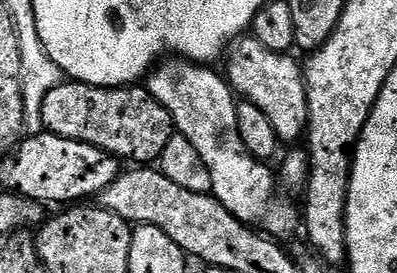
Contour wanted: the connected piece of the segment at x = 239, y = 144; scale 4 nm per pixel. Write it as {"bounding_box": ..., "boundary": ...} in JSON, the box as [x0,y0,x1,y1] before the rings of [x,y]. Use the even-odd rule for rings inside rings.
{"bounding_box":[148,59,300,239],"boundary":[[[185,59],[171,60],[171,65],[162,63],[149,74],[148,88],[150,94],[159,101],[172,115],[175,130],[196,147],[200,159],[206,164],[208,175],[212,175],[212,196],[221,203],[237,221],[251,226],[274,239],[290,237],[300,229],[300,209],[290,201],[281,201],[279,186],[276,184],[276,173],[269,169],[265,160],[253,157],[244,147],[242,136],[238,130],[238,114],[232,111],[236,105],[236,94],[230,88],[221,72],[213,73],[213,68],[203,67]]]}

